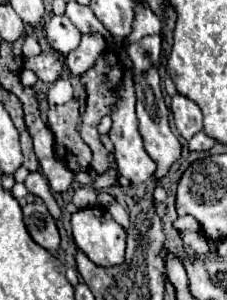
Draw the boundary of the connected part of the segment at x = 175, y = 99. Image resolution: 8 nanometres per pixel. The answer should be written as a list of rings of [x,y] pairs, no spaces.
[[[180,93],[172,95],[170,109],[172,109],[172,117],[174,117],[174,123],[176,123],[176,129],[186,141],[192,139],[198,131],[204,129],[204,125],[202,125],[202,111],[188,97],[184,97]]]

